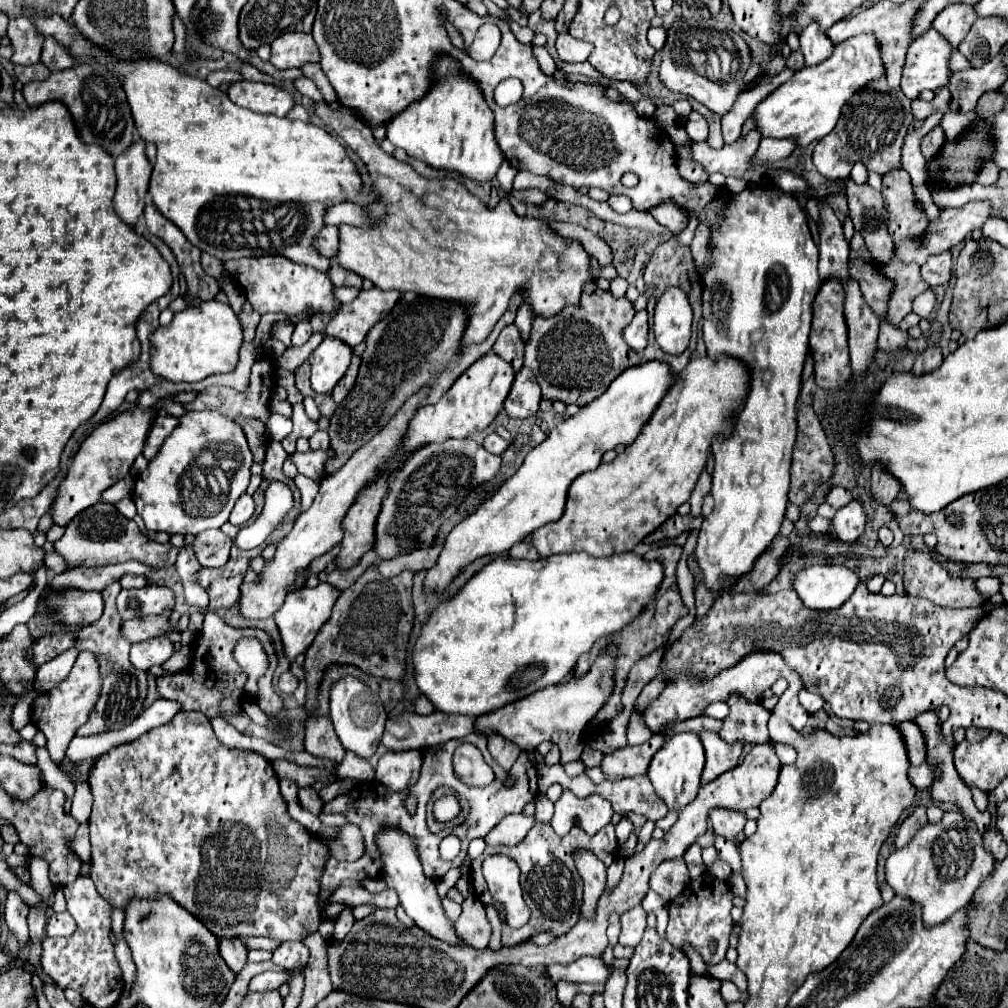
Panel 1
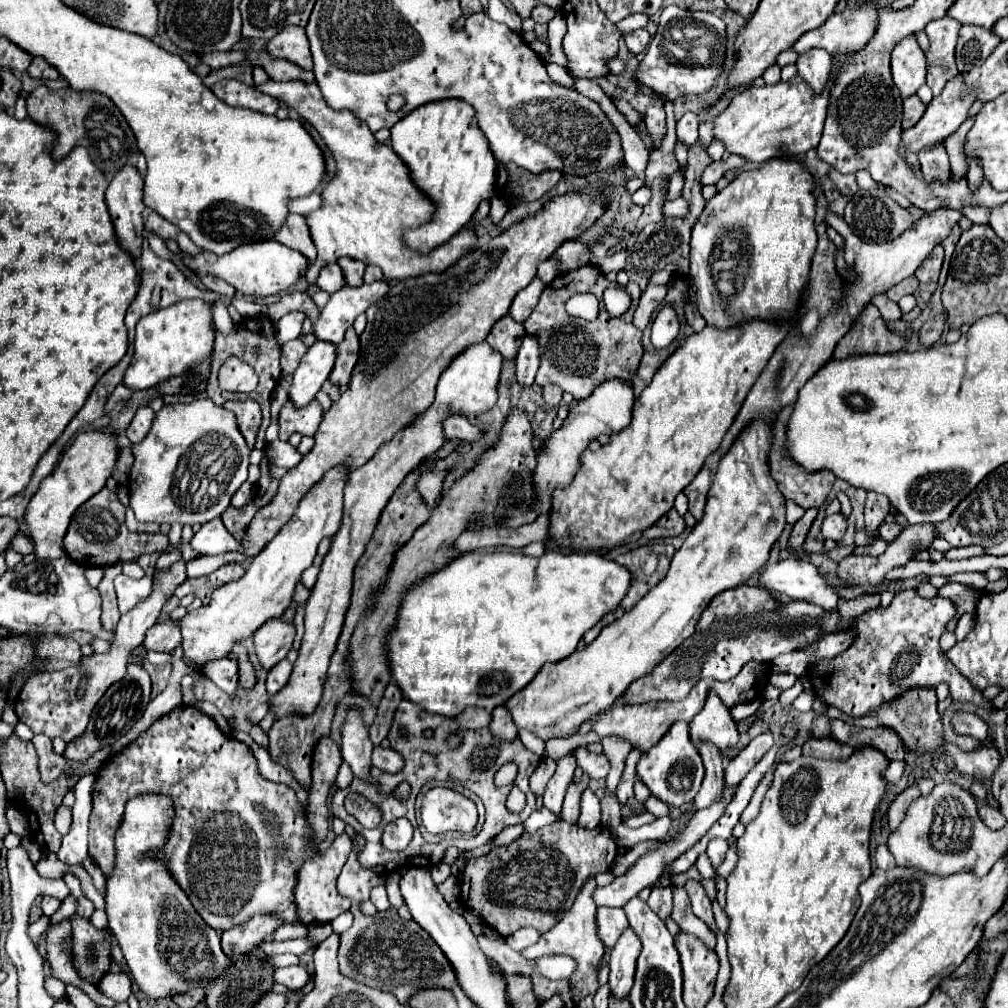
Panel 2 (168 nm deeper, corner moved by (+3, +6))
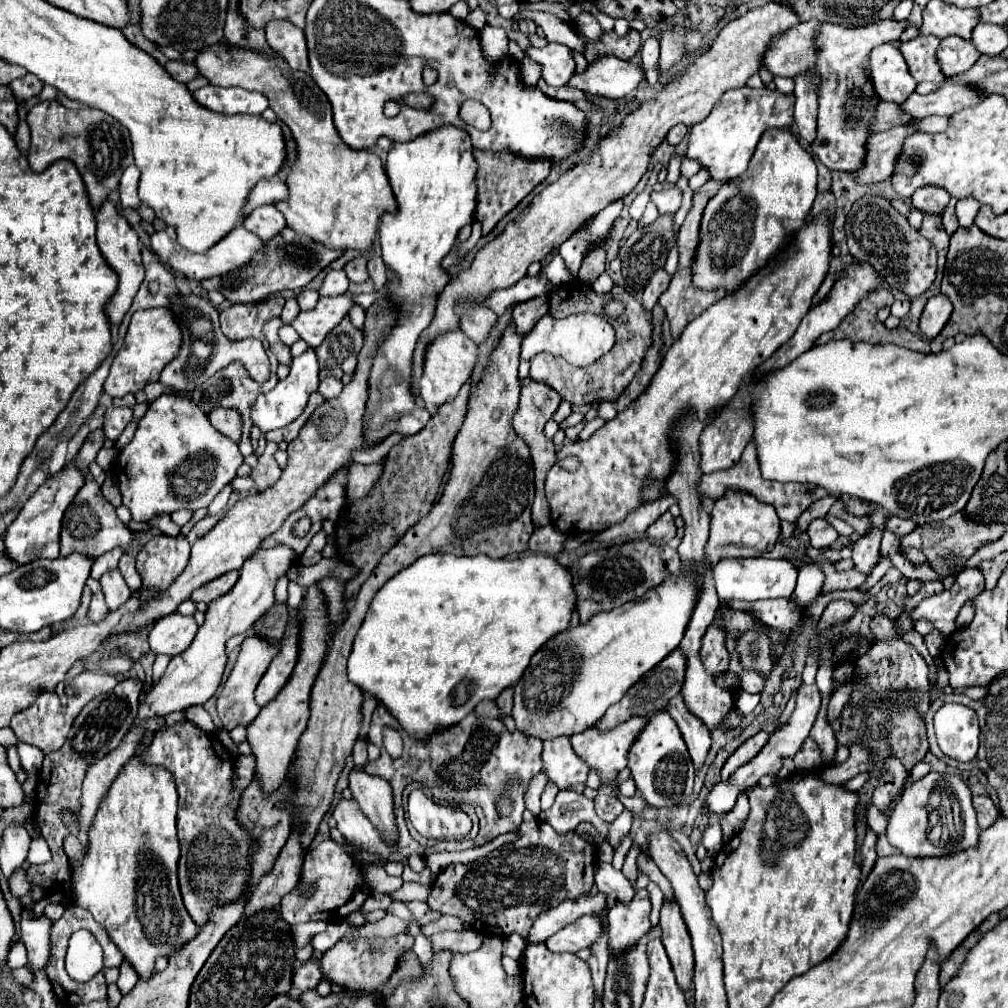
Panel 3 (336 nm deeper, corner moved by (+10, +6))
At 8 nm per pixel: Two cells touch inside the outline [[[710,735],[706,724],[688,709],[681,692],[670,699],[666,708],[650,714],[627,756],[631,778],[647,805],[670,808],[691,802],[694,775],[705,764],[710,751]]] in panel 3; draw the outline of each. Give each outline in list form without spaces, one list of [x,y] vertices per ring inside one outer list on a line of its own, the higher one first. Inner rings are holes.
[[[681,692],[670,699],[664,709],[670,713],[670,716],[674,718],[674,722],[678,724],[690,758],[692,758],[693,767],[696,771],[699,770],[704,766],[704,761],[710,751],[711,730],[706,728],[706,724],[699,717],[691,713]]]
[[[665,709],[650,714],[628,751],[627,768],[638,795],[644,798],[647,805],[653,808],[670,808],[691,802],[696,770],[678,724]]]

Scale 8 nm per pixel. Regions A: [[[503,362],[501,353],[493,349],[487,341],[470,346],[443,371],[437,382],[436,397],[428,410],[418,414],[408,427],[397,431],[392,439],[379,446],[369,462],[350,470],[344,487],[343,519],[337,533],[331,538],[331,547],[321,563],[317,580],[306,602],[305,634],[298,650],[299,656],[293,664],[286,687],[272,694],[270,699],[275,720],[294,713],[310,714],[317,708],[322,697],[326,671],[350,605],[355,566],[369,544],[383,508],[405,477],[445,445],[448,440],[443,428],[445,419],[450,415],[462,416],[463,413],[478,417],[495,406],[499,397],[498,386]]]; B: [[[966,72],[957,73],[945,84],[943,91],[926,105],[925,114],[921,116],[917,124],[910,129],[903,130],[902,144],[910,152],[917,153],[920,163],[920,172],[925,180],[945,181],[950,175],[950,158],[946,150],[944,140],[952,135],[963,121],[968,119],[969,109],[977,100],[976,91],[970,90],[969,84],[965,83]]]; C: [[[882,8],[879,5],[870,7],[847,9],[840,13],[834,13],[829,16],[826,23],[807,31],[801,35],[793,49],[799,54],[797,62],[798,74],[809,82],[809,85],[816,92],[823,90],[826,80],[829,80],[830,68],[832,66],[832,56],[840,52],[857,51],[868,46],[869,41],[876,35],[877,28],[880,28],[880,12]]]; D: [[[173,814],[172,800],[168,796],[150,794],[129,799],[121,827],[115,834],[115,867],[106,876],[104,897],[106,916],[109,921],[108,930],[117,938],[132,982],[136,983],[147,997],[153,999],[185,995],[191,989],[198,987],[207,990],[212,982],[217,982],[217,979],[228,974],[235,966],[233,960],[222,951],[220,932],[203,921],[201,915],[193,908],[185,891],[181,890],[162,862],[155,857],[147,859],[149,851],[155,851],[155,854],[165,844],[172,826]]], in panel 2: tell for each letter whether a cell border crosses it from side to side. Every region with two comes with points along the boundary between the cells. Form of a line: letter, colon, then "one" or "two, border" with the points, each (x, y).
A: one
B: two, border (943, 140), (937, 141), (930, 146), (925, 146), (917, 153)
C: two, border (799, 55), (811, 47), (820, 47), (824, 48), (831, 56)
D: one

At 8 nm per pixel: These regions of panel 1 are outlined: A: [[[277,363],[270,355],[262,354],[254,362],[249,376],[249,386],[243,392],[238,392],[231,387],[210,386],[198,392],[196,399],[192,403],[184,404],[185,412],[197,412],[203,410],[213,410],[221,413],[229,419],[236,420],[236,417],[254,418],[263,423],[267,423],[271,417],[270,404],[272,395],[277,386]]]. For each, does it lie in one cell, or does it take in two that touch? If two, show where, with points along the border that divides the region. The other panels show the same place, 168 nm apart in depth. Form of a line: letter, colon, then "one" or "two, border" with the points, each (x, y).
A: one

